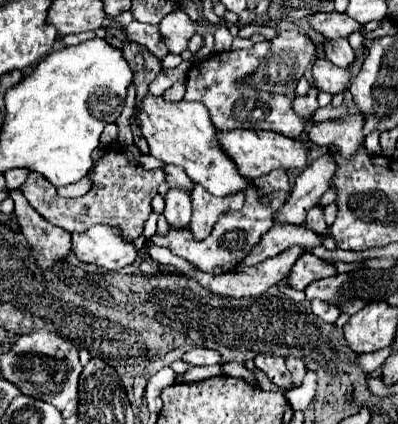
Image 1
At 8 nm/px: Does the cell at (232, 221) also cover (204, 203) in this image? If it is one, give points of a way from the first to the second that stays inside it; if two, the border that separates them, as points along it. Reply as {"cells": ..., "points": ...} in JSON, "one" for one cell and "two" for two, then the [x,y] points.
{"cells":"two","points":[[207,238],[212,233],[214,224],[216,224],[221,215],[224,215],[224,212],[242,209],[245,197]]}

